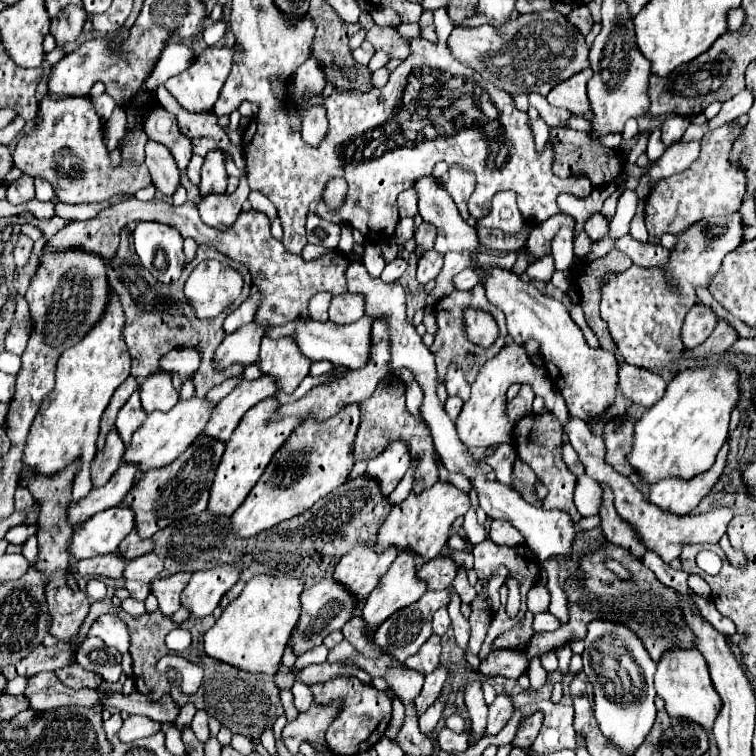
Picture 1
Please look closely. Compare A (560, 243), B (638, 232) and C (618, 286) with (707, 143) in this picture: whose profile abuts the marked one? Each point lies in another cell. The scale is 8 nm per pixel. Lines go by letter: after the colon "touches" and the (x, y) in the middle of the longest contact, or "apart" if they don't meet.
A: apart
B: touches (646, 226)
C: touches (705, 218)

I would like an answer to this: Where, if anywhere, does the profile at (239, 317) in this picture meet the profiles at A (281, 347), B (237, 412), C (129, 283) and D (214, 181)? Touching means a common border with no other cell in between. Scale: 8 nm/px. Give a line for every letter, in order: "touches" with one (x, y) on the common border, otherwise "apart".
A: apart
B: apart
C: touches (223, 326)
D: apart

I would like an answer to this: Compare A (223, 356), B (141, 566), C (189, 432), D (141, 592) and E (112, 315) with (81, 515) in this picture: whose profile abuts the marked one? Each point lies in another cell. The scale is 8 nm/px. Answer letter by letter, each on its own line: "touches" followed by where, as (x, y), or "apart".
A: apart
B: apart
C: touches (134, 463)
D: apart
E: touches (83, 496)

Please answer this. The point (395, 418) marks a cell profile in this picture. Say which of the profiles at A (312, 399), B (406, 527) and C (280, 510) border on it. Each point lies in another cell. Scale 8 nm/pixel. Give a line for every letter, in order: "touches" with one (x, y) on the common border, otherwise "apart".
A: touches (376, 387)
B: touches (425, 488)
C: touches (357, 432)

